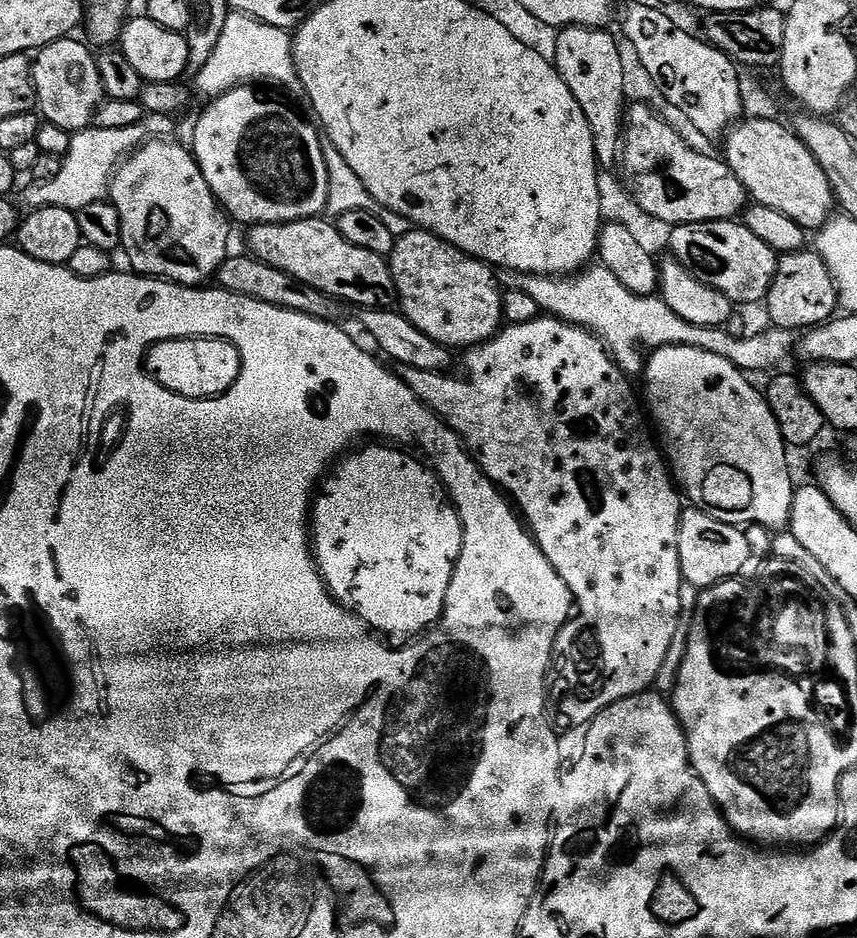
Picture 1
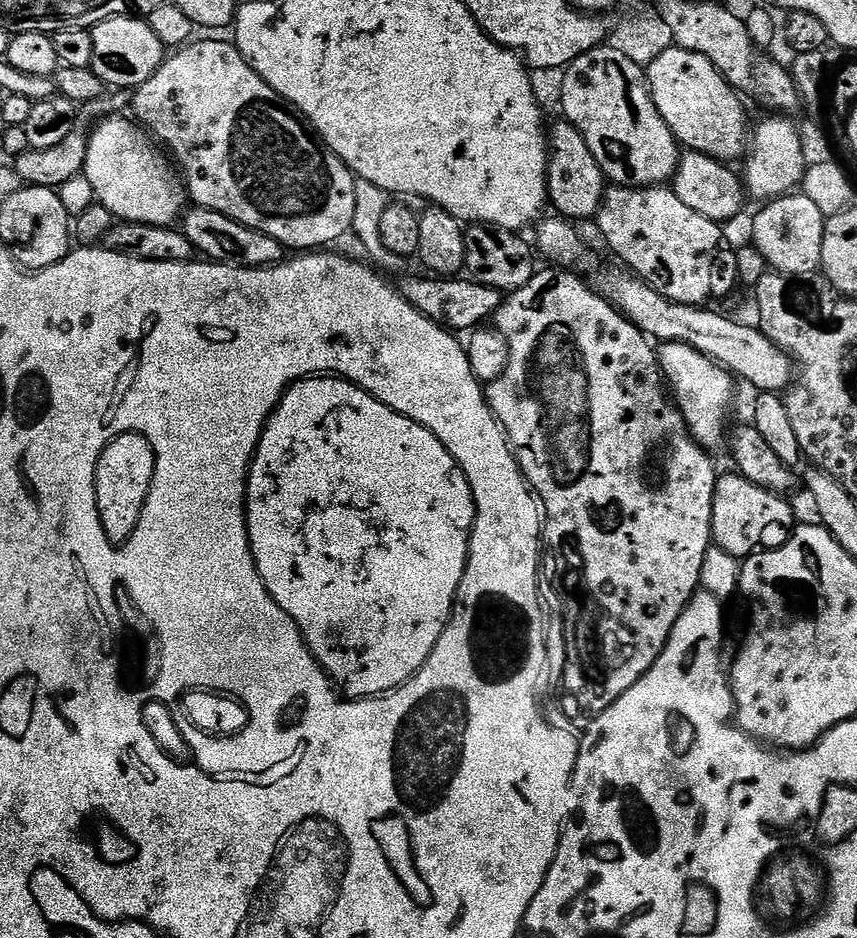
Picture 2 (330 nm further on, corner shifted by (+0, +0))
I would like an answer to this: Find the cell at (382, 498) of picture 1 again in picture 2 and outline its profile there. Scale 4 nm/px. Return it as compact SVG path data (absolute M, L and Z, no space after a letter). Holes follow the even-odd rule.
M313 374L297 380L284 391L284 397L262 430L262 438L252 456L252 467L248 470L244 513L252 557L270 598L274 598L276 605L300 627L312 656L345 697L367 700L394 692L430 658L452 616L456 591L460 589L468 565L468 541L472 538L472 525L476 523L476 503L466 474L450 450L446 450L426 426L390 410L390 406L378 402L366 389L335 374Z

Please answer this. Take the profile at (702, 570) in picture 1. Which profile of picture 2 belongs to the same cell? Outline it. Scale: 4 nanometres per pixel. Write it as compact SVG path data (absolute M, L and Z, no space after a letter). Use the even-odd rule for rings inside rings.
M735 470L717 475L712 503L712 544L726 550L726 554L737 558L747 558L761 547L764 535L771 524L781 520L788 524L792 520L792 508L783 495L766 490L750 478L740 475Z

